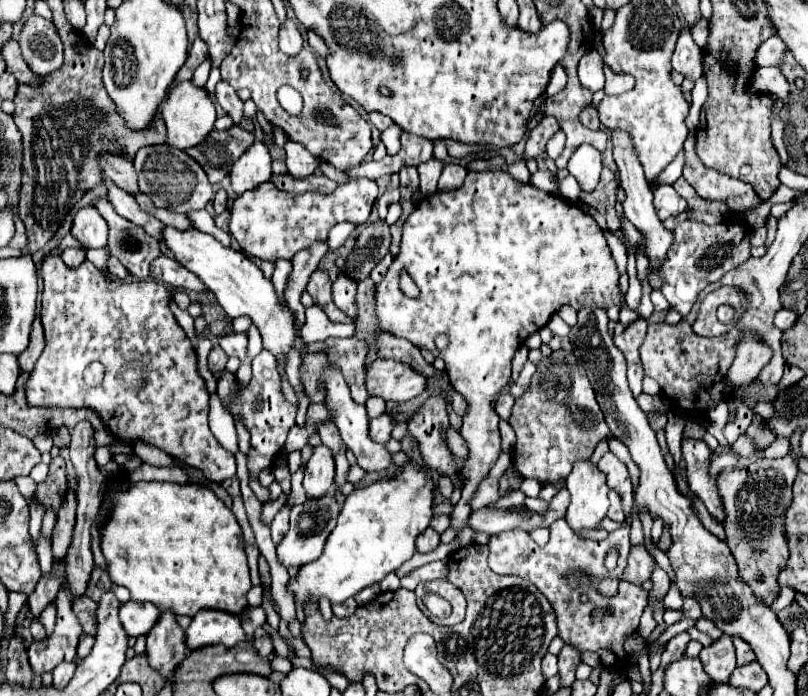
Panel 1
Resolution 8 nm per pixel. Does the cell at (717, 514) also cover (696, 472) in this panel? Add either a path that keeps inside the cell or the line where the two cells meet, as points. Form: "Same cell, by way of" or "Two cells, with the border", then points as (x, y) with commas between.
Same cell, by way of (705, 493)

